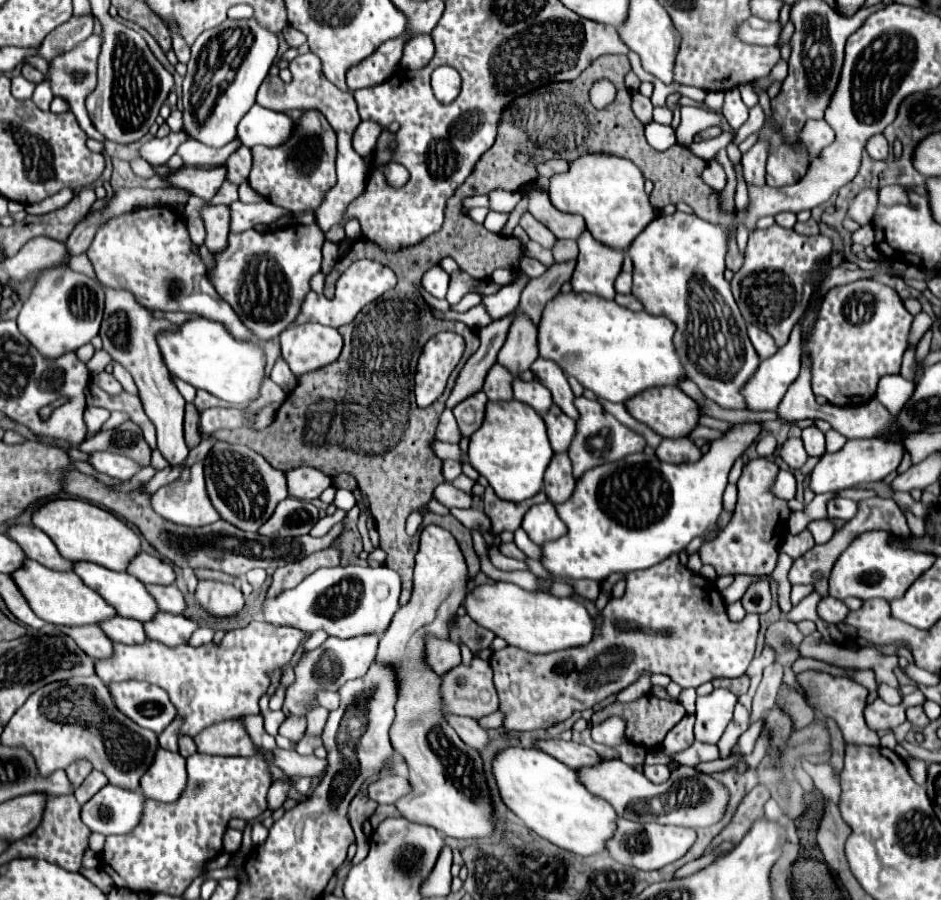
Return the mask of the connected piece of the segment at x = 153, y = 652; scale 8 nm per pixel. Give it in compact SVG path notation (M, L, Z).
M251 621L245 629L225 633L219 645L167 647L151 639L141 645L115 643L111 657L95 661L95 673L103 683L137 679L163 687L183 717L181 735L195 737L213 723L259 713L259 697L271 685L271 673L293 657L303 637L305 633L295 627Z

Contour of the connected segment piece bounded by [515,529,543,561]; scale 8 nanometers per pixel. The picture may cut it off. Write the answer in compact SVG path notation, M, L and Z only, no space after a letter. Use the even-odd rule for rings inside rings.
M517 529L517 531L515 531L515 545L517 545L527 557L531 557L531 559L535 559L535 561L541 561L541 559L543 559L543 553L541 553L539 545L535 545L535 543L527 537L527 533L525 533L523 529Z

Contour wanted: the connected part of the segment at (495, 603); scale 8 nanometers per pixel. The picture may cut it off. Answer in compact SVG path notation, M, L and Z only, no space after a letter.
M483 583L475 585L463 607L467 615L481 627L505 639L507 645L521 647L529 653L553 653L567 647L587 645L593 635L593 621L587 609L575 599L559 599L547 593L529 593L511 583Z

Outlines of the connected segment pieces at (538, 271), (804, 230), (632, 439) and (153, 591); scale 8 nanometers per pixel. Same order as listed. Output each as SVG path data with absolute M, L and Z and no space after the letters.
M523 255L523 259L519 261L519 267L521 267L521 271L523 271L525 275L529 275L529 277L539 277L539 275L543 275L543 271L545 271L545 265L543 265L543 263L539 263L537 259L525 257L525 255Z
M809 219L805 223L795 223L793 227L799 235L819 235L819 225L815 219Z
M579 397L573 403L575 403L575 409L579 411L579 419L575 421L577 429L575 429L573 445L569 447L569 459L573 463L573 477L575 479L581 479L581 475L593 467L599 467L599 465L611 463L611 461L619 461L629 453L645 449L645 439L639 433L631 431L629 427L621 425L597 401L589 401L585 397Z
M145 585L149 595L157 601L157 607L167 613L183 613L185 599L177 585Z

